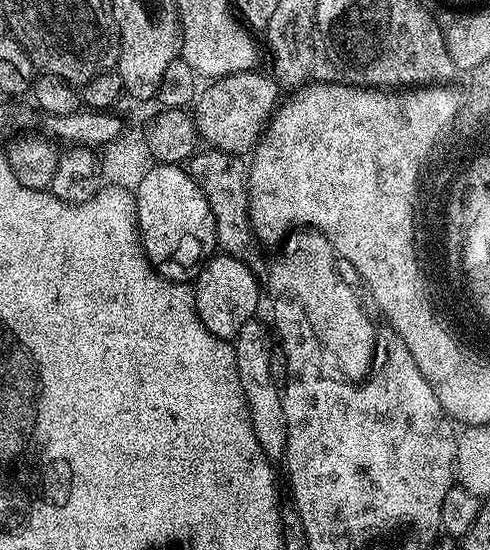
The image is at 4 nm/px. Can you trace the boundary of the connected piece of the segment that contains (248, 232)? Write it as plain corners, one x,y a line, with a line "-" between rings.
211,148
201,149
186,163
188,174
194,180
194,184
202,188
206,204
210,204
217,247
234,260
242,260
242,264
246,264
258,276
264,276
267,275
270,266
267,261
264,263
265,247
256,231
252,229
252,217
248,211
248,168
249,163
241,155
227,154

